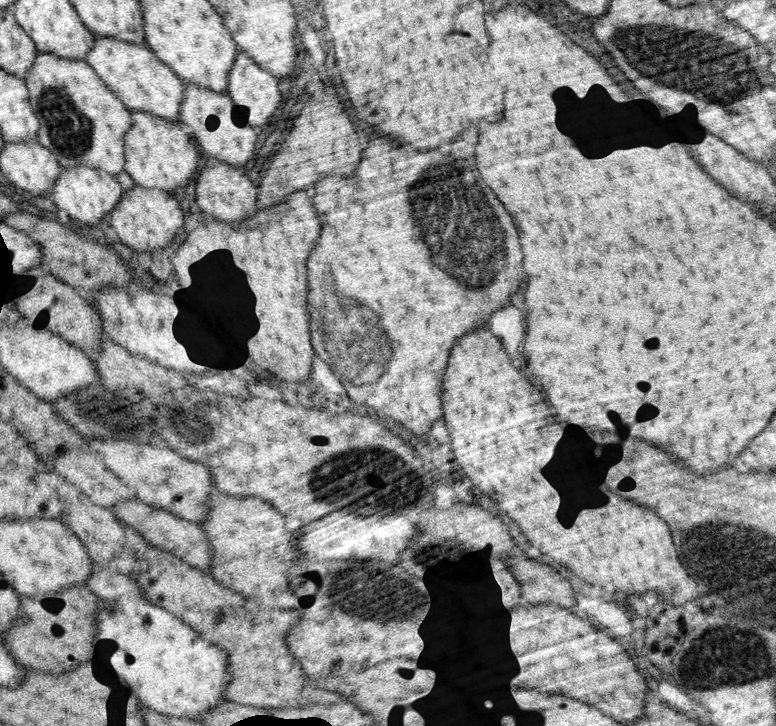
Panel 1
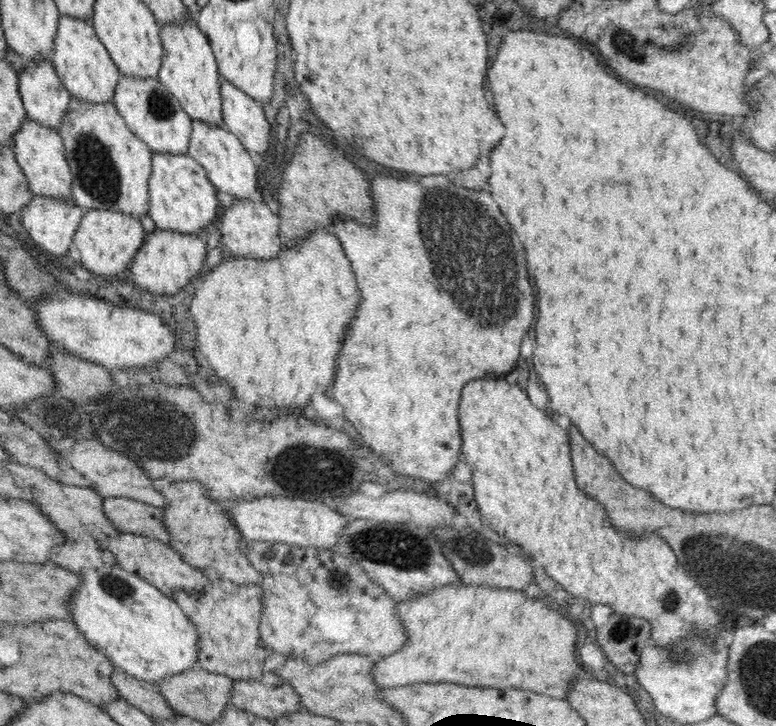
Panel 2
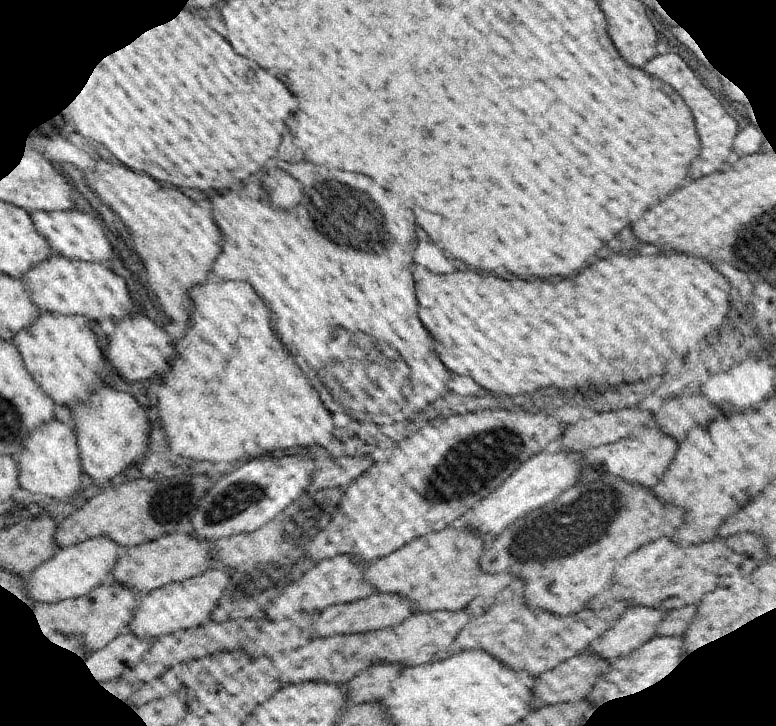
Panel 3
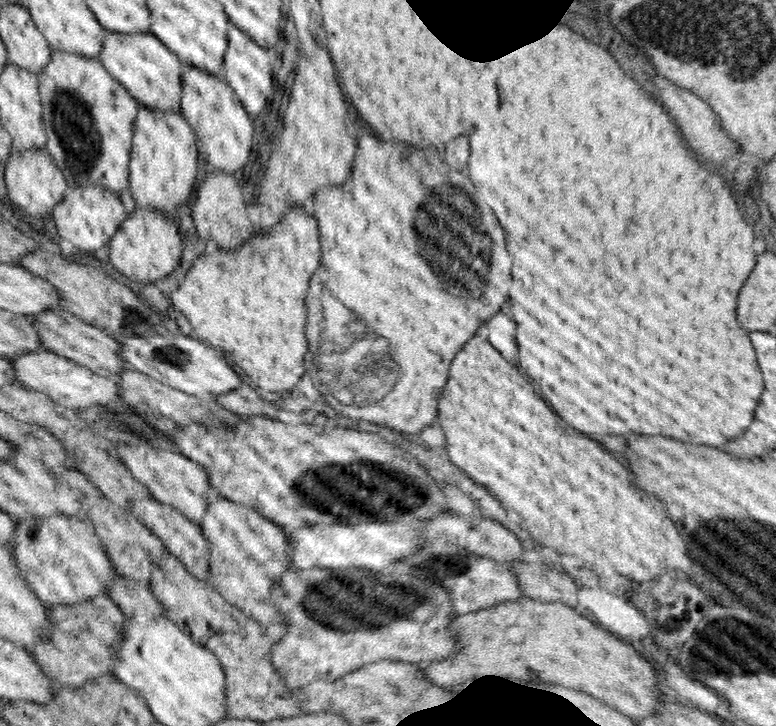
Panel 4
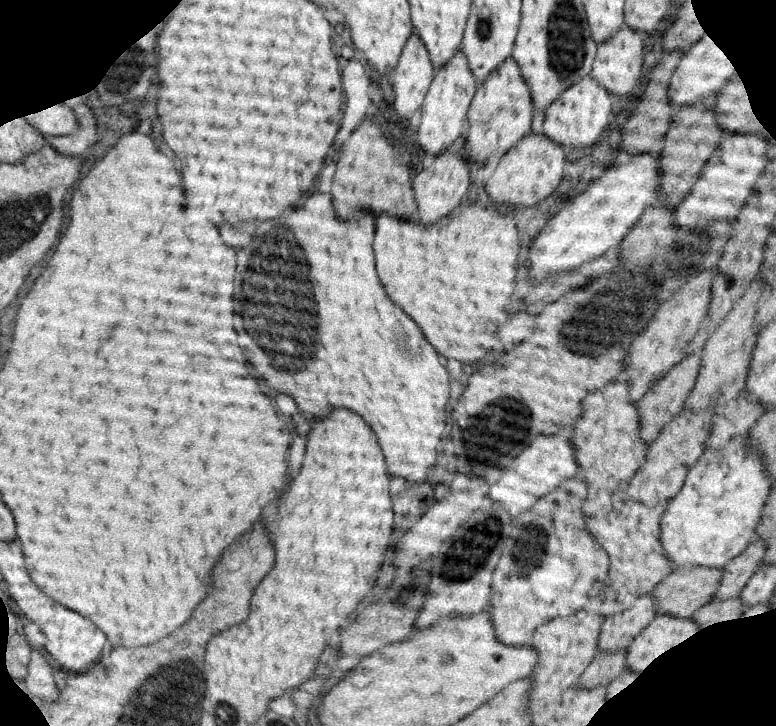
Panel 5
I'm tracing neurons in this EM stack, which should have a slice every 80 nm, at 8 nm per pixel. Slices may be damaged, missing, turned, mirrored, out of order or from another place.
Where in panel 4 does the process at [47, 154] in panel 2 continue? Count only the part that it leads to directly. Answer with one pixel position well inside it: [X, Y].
[17, 95]

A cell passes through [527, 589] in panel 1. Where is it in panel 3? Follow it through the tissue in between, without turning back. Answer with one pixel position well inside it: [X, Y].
[680, 417]

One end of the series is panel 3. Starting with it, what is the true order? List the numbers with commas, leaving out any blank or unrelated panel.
3, 4, 1, 5, 2

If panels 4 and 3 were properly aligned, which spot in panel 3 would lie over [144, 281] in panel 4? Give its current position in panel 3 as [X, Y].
[145, 466]

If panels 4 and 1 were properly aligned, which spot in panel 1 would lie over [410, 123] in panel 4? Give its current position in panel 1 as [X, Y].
[414, 115]

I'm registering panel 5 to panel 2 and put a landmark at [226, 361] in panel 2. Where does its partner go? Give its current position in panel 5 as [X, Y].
[503, 300]

